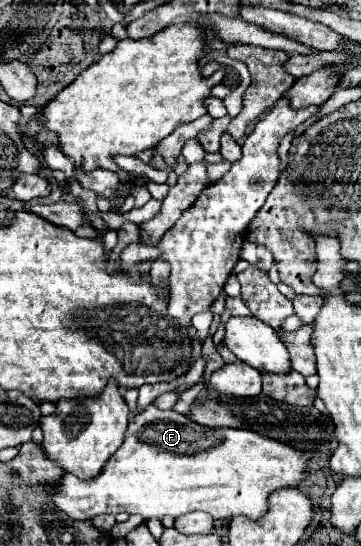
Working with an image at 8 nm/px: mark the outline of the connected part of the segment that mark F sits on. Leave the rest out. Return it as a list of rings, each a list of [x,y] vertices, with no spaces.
[[[151,404],[143,412],[135,414],[135,418],[131,418],[125,432],[125,442],[95,478],[81,480],[73,474],[63,474],[57,484],[33,484],[29,486],[29,490],[47,494],[51,502],[73,520],[91,520],[103,514],[117,516],[119,512],[139,514],[145,520],[163,516],[179,518],[197,510],[207,512],[209,516],[219,520],[239,514],[257,520],[263,512],[267,512],[267,496],[271,492],[283,486],[297,486],[303,478],[305,460],[293,446],[283,446],[283,442],[275,442],[249,430],[197,426],[197,422],[191,422],[191,418],[185,414],[179,414],[175,410],[159,410]]]

